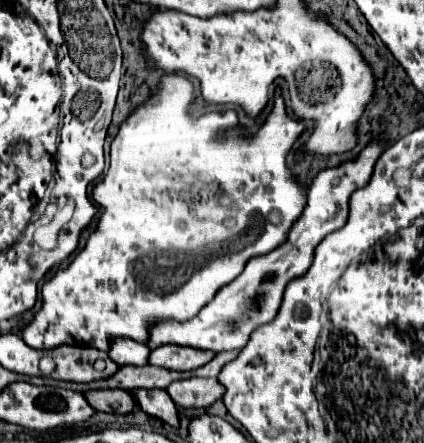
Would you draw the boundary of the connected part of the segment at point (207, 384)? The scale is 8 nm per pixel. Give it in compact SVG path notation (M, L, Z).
M215 378L177 380L167 388L171 400L183 408L207 408L223 396L223 388Z

